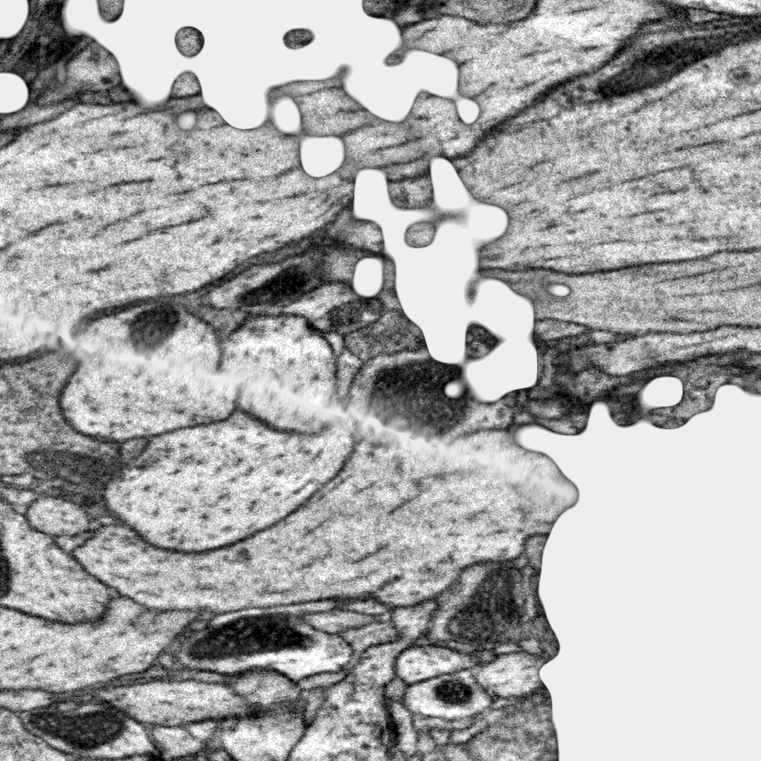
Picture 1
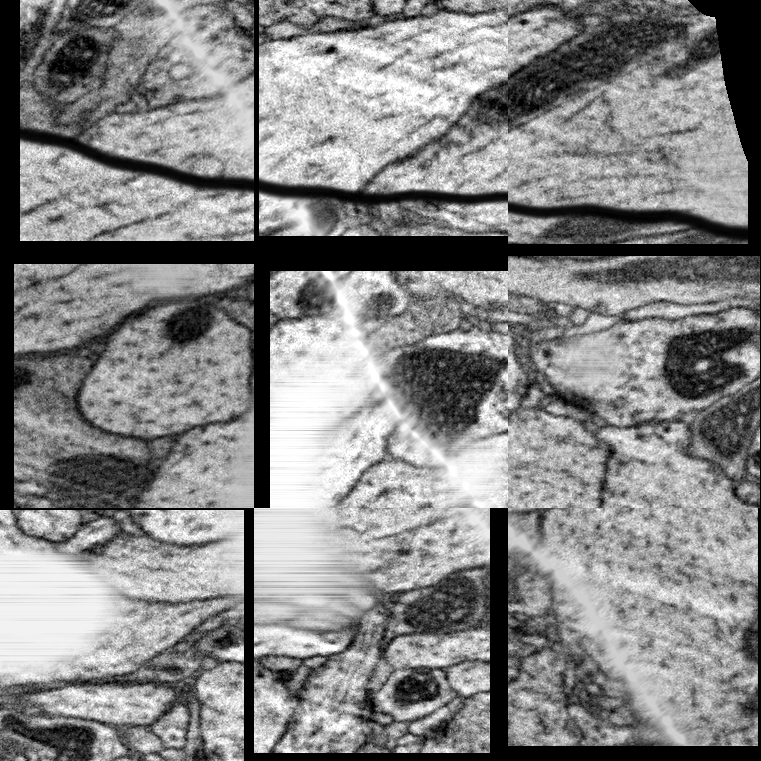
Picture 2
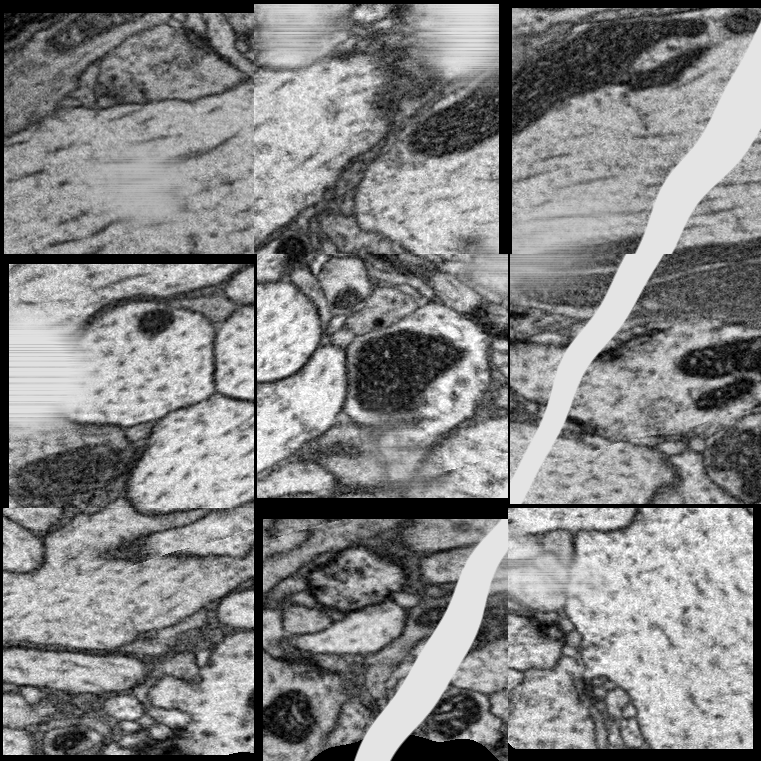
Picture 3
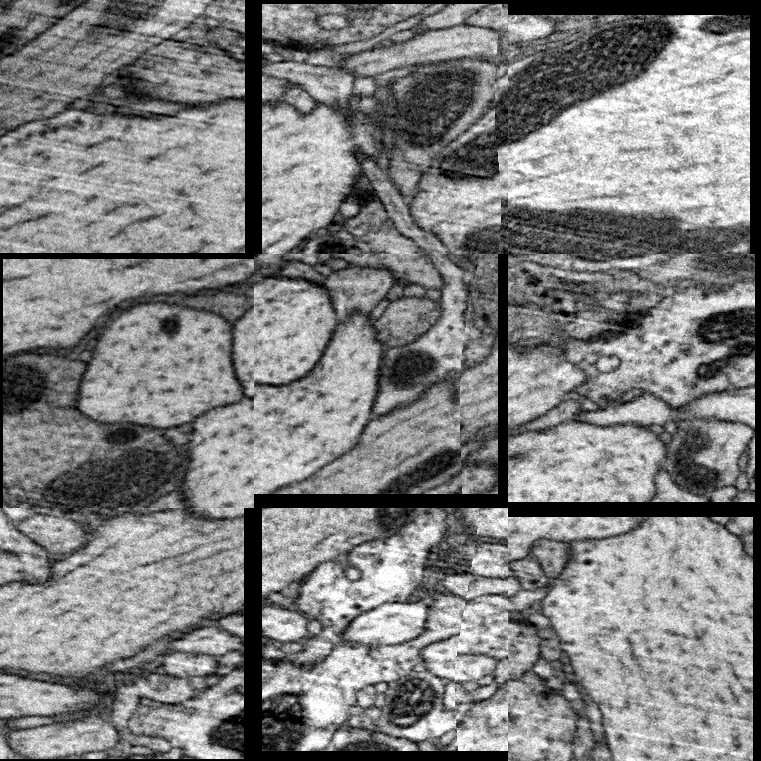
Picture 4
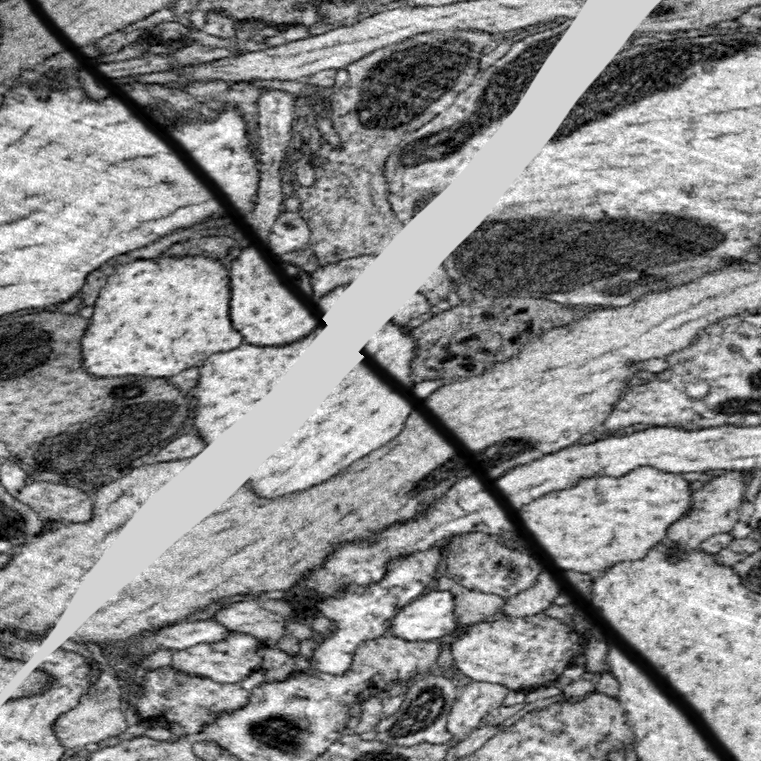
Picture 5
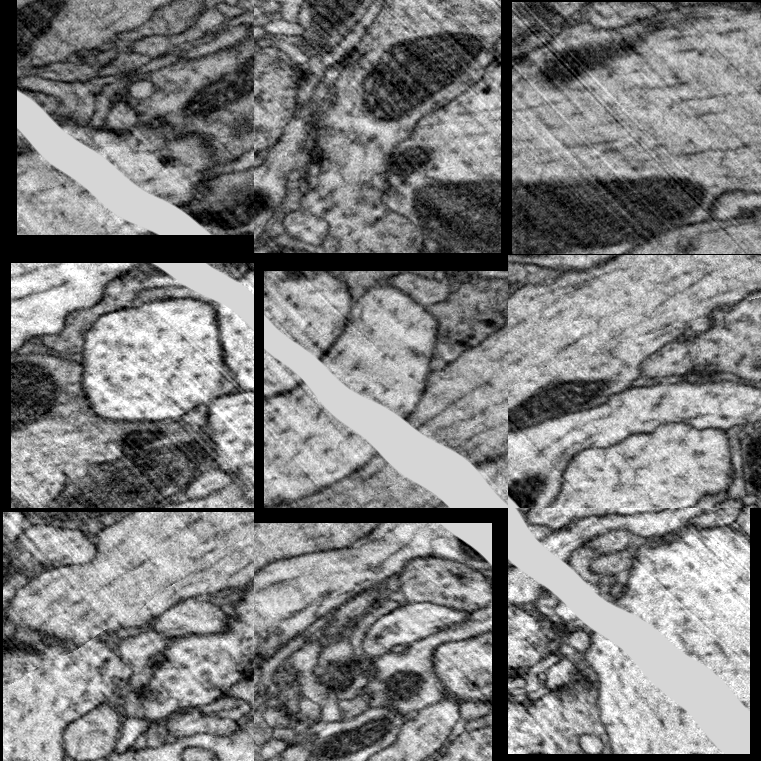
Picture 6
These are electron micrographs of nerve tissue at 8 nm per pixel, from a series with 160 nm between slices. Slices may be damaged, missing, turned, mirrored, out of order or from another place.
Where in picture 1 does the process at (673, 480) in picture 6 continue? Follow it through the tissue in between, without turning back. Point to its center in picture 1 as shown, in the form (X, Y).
(393, 510)

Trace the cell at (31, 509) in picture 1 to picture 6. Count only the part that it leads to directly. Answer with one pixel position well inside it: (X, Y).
(49, 547)

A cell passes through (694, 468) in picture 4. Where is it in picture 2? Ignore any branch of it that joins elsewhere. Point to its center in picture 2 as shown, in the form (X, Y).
(724, 433)

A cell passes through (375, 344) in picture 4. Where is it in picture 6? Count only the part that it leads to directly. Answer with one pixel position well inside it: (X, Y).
(276, 450)

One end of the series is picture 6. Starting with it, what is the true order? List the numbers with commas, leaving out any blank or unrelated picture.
6, 5, 4, 3, 2, 1

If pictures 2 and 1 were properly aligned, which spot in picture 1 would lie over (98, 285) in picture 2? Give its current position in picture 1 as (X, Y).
(66, 278)

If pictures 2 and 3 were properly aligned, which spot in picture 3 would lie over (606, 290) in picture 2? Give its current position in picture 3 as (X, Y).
(585, 304)

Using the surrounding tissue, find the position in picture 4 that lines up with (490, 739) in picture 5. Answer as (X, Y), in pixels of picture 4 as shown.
(470, 710)

